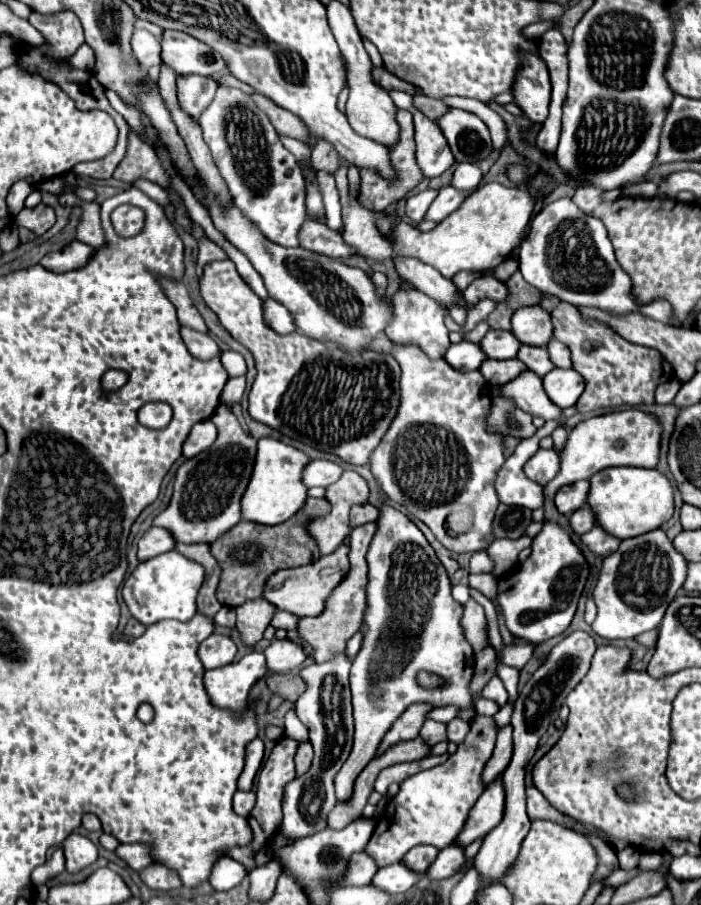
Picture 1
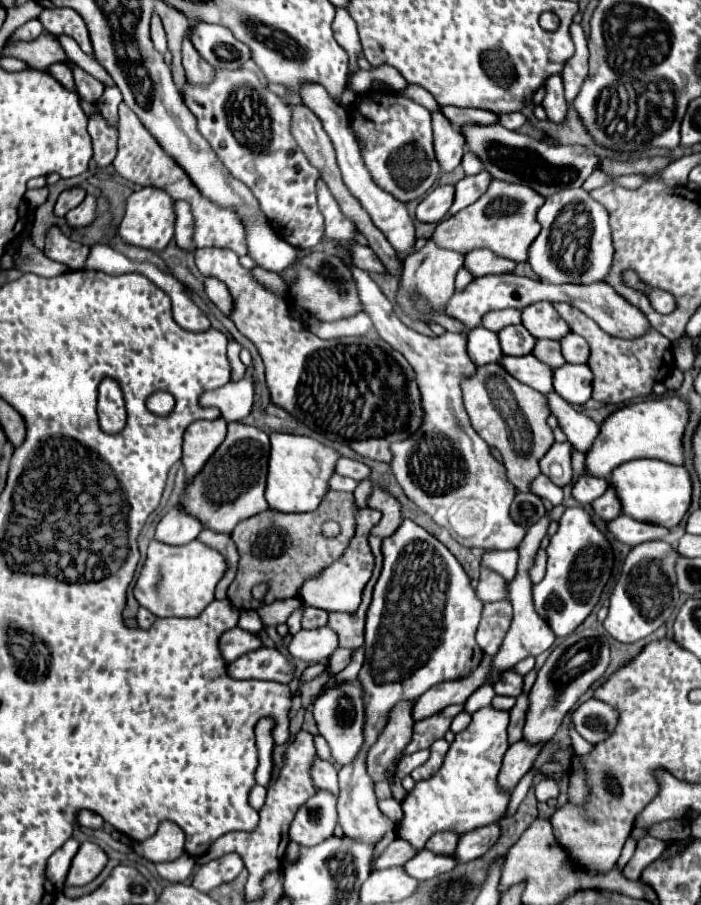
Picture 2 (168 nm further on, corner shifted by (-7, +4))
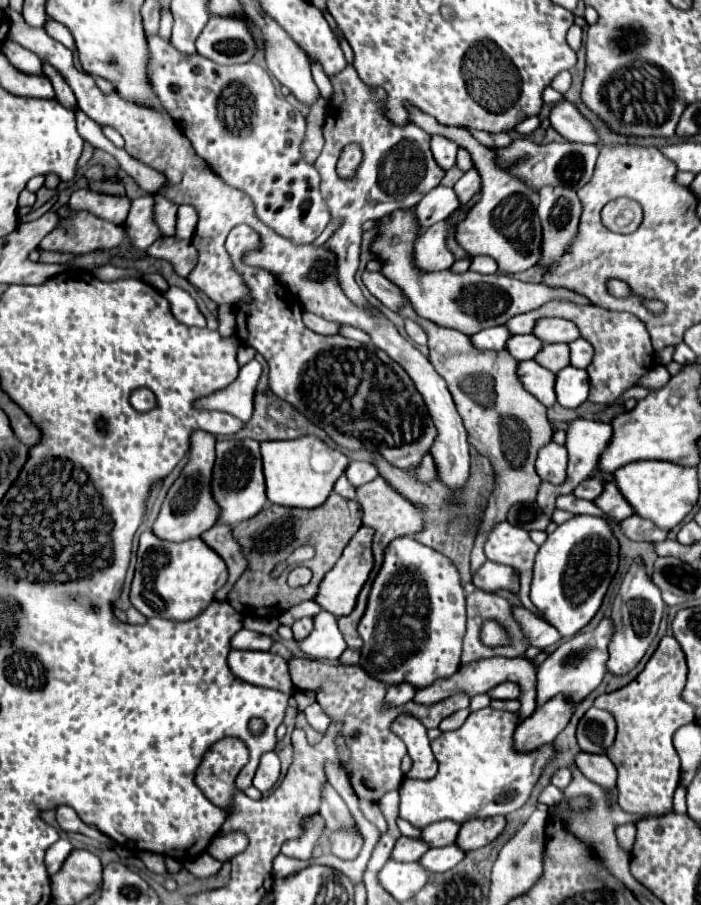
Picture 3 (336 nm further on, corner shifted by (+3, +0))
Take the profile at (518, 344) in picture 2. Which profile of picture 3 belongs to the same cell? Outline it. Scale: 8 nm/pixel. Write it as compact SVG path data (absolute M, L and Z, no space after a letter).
M526 334L526 336L510 336L508 342L506 342L506 350L516 360L530 360L530 358L536 356L536 352L540 348L542 348L542 342L536 336L532 336L532 334Z

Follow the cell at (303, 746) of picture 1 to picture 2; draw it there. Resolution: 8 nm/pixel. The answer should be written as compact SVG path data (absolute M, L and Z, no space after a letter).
M316 758L314 766L312 766L312 778L314 778L314 784L316 788L320 790L330 790L334 796L340 794L340 788L338 788L338 774L336 774L336 768L320 758Z

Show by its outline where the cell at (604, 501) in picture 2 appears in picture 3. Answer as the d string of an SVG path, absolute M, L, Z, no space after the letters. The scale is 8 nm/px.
M614 480L604 482L604 492L594 500L594 504L596 504L606 516L614 518L616 522L620 522L620 520L624 520L624 518L628 518L628 516L634 514L632 508L630 508L630 504L624 500L624 496L620 494L620 490L616 488Z

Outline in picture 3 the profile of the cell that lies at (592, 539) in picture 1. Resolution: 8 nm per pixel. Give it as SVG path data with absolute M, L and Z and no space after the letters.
M630 516L626 520L620 522L620 530L626 538L634 540L634 542L662 542L666 540L666 530L656 528L650 520L644 520L640 516Z

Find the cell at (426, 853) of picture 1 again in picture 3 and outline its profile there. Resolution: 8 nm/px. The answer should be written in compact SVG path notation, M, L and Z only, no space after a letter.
M436 822L432 826L426 826L420 834L420 840L426 842L430 848L442 848L442 846L450 846L456 842L456 834L458 834L460 826L456 826L454 822Z

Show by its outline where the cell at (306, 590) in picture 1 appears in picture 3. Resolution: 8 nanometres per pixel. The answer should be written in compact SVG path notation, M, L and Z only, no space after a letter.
M360 526L360 530L352 536L352 540L348 542L348 546L344 548L340 560L336 562L336 566L324 576L324 580L320 582L320 588L318 588L318 594L314 596L314 602L320 604L322 610L334 614L334 616L348 616L354 606L356 606L356 598L364 586L364 582L368 580L368 574L374 566L374 560L372 560L372 536L374 536L374 530L368 528L368 526Z

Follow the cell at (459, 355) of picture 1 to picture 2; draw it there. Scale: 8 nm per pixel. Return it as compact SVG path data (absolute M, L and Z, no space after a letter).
M484 326L472 328L468 332L468 356L472 362L476 362L480 366L498 362L504 356L498 334L492 330L486 330Z

